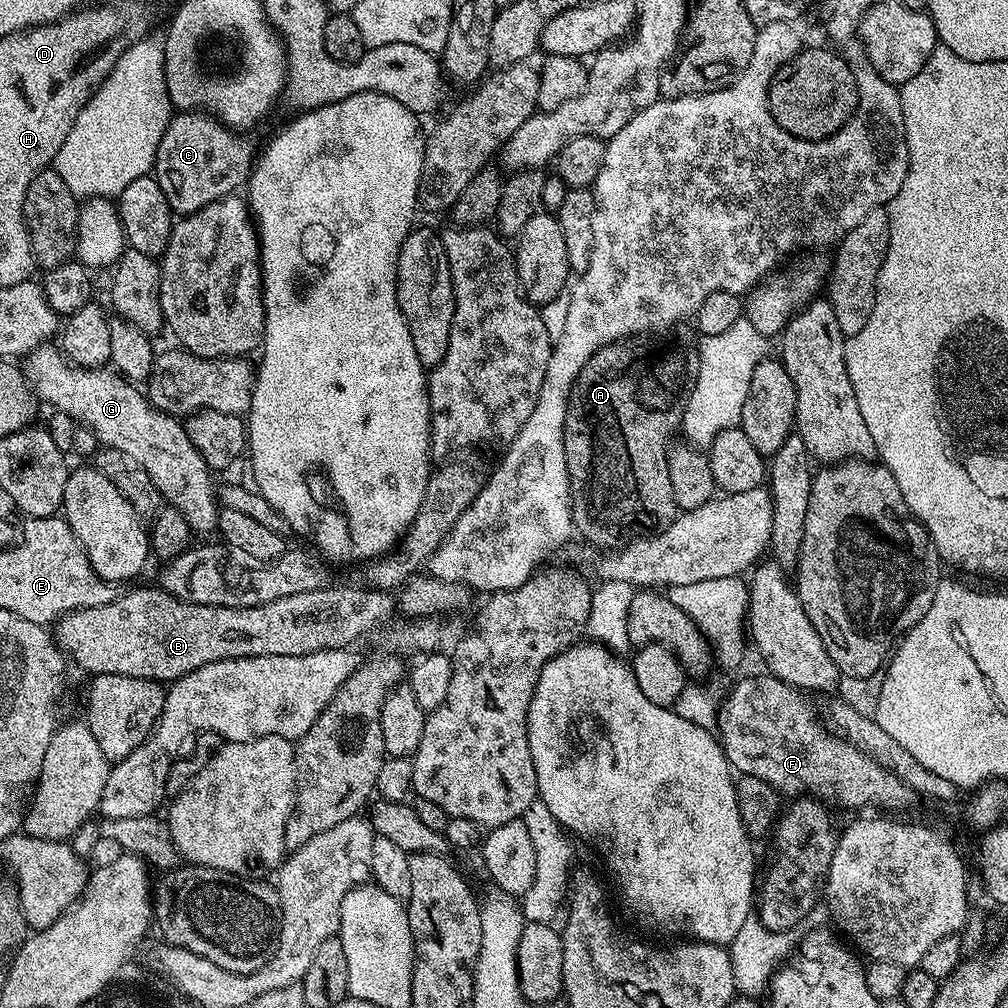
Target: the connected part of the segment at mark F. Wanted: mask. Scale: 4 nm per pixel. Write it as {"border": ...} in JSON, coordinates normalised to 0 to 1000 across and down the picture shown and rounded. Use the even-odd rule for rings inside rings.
{"border":[[[765,669],[757,670],[742,671],[732,676],[718,698],[716,694],[716,705],[712,710],[714,739],[718,741],[722,757],[733,769],[756,772],[756,776],[764,776],[764,780],[782,792],[794,792],[801,788],[817,796],[829,793],[837,802],[857,802],[860,798],[866,798],[869,802],[882,802],[885,808],[892,807],[889,806],[892,802],[904,800],[907,787],[903,780],[894,776],[857,743],[849,741],[832,728],[813,723],[810,708],[798,695],[799,688],[795,684],[787,683],[779,675]]]}

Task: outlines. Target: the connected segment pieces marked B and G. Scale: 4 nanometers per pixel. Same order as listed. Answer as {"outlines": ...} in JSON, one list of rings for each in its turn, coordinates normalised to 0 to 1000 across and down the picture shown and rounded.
{"outlines":[[[[348,578],[341,579],[338,583],[322,581],[315,585],[308,585],[304,589],[288,589],[284,593],[276,593],[276,597],[268,597],[260,601],[248,601],[247,603],[229,603],[228,601],[204,601],[203,599],[190,599],[188,595],[179,595],[170,591],[158,581],[152,583],[131,583],[128,587],[120,586],[114,595],[105,597],[105,601],[89,601],[88,603],[74,603],[73,606],[61,611],[54,619],[54,634],[60,646],[63,648],[68,656],[71,655],[79,663],[84,663],[87,669],[100,671],[101,669],[121,669],[129,673],[145,673],[146,675],[157,675],[170,677],[204,661],[208,657],[216,655],[231,655],[237,651],[299,651],[300,649],[312,649],[315,645],[327,645],[328,643],[344,643],[352,640],[352,635],[360,633],[364,627],[372,625],[376,619],[384,617],[391,607],[391,595],[384,587],[370,587],[360,581],[350,581]]],[[[51,340],[40,341],[33,349],[28,350],[26,372],[37,394],[43,400],[45,397],[53,406],[64,408],[82,424],[84,421],[100,437],[98,439],[102,443],[121,446],[121,450],[129,450],[129,454],[133,454],[133,458],[137,458],[137,462],[141,462],[141,466],[149,470],[149,478],[153,478],[160,493],[182,510],[191,529],[206,528],[209,524],[211,527],[215,523],[216,484],[214,480],[210,481],[211,469],[200,454],[200,450],[192,446],[192,438],[188,438],[186,424],[168,409],[161,409],[153,404],[146,392],[140,386],[139,389],[135,386],[138,384],[132,378],[123,376],[120,370],[107,363],[72,363],[63,348]]]]}

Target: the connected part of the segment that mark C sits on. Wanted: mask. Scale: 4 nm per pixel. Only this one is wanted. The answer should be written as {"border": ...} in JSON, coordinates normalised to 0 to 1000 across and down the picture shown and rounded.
{"border":[[[198,109],[176,110],[167,120],[161,141],[157,141],[153,174],[176,215],[231,193],[234,186],[245,180],[252,166],[252,150],[238,135],[241,134],[237,130],[217,122],[213,114]]]}

